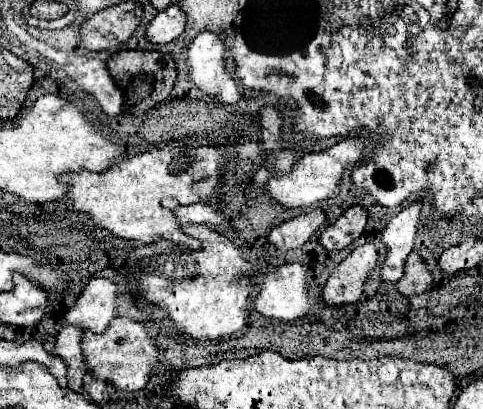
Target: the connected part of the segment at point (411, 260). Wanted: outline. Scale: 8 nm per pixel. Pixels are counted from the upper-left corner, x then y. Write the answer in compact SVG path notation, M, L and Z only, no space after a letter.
M412 251L406 259L406 269L404 269L404 275L402 279L396 283L398 291L402 295L414 295L414 293L424 293L428 287L432 287L434 279L432 279L432 273L428 269L428 265L424 263L424 259Z

